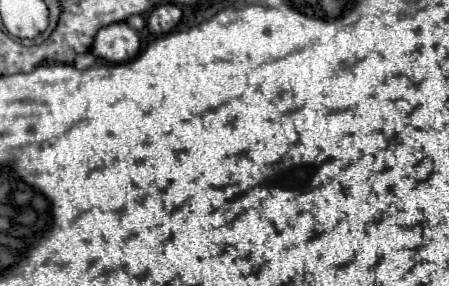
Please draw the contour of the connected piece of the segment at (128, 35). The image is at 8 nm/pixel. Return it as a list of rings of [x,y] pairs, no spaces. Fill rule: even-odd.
[[[110,24],[108,28],[102,28],[96,34],[92,54],[96,58],[102,58],[106,62],[122,64],[132,60],[140,50],[140,38],[138,34],[126,24]]]

